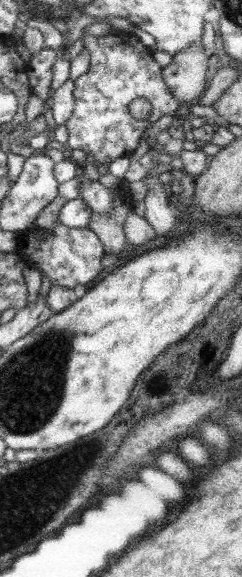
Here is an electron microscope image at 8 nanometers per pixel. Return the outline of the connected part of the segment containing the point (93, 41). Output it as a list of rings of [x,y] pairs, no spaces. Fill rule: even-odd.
[[[115,31],[101,37],[84,32],[83,49],[90,53],[90,68],[74,81],[74,110],[67,121],[67,148],[82,149],[93,154],[97,165],[111,163],[117,157],[129,157],[137,147],[149,123],[163,115],[174,115],[180,102],[171,93],[162,76],[162,67],[155,61],[152,51],[145,47],[133,32]],[[146,99],[151,103],[151,113],[145,119],[131,115],[129,103]]]

